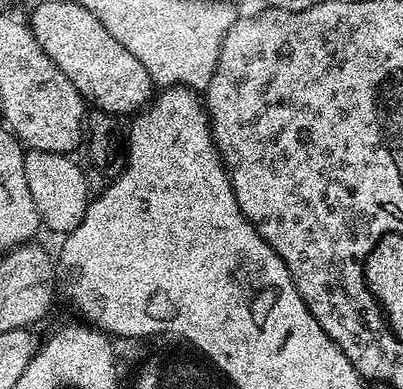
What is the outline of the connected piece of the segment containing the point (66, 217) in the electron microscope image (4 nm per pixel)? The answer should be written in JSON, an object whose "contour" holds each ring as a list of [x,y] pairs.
{"contour":[[[27,149],[24,153],[24,177],[28,179],[28,192],[32,192],[32,201],[41,225],[55,230],[58,236],[65,236],[75,230],[84,220],[84,212],[90,206],[92,195],[84,184],[83,167],[74,163],[69,154],[40,152]]]}

